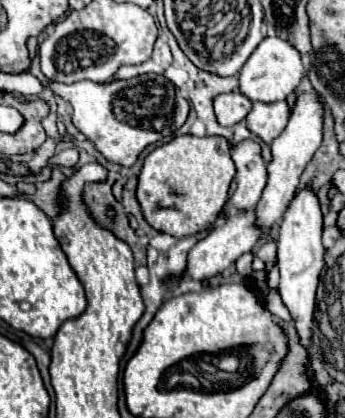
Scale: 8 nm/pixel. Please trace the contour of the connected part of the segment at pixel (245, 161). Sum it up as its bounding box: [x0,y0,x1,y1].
[221,140,267,220]

